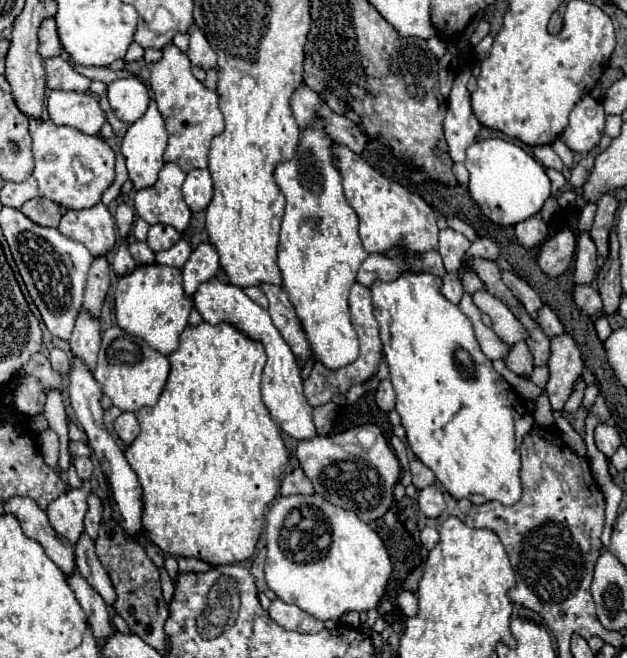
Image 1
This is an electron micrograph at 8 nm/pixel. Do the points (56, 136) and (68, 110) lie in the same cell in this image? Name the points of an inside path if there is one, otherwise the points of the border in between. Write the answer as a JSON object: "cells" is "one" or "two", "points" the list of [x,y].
{"cells":"two","points":[[46,117],[50,118],[50,120],[53,121],[55,125],[74,127],[75,129],[81,131],[81,133],[85,133],[85,135],[100,134]]}

